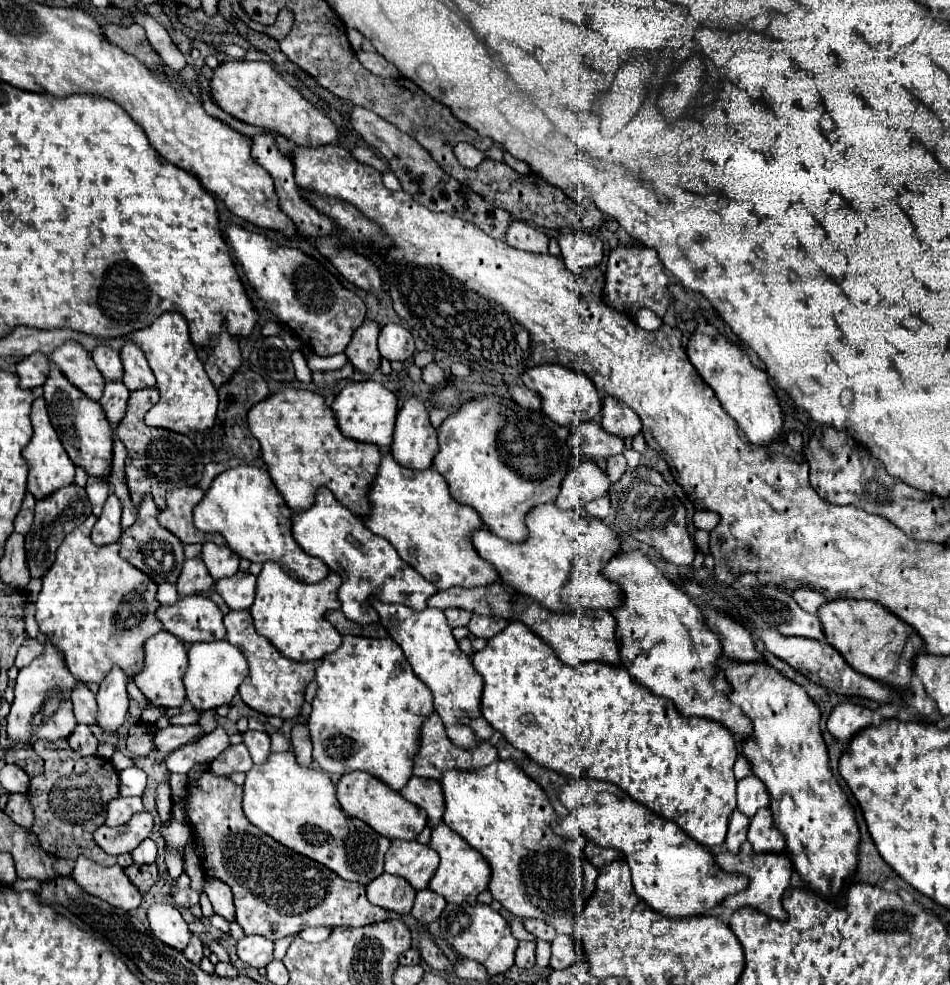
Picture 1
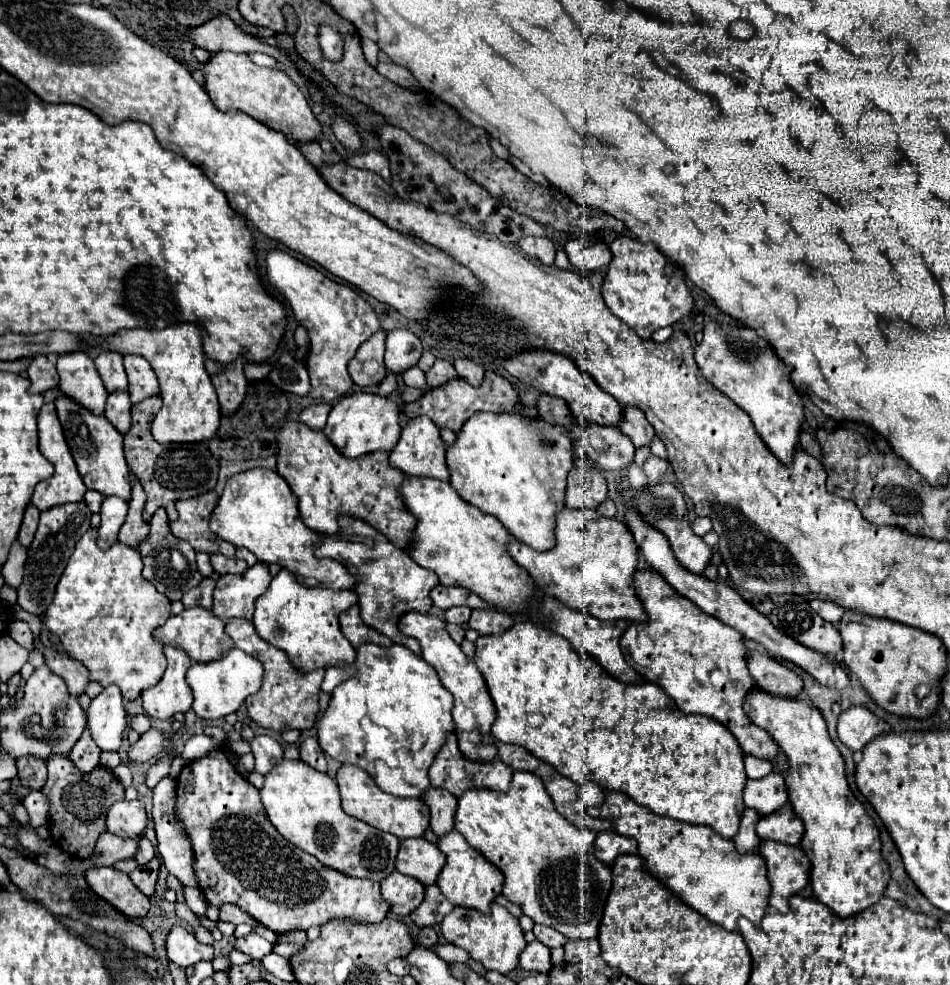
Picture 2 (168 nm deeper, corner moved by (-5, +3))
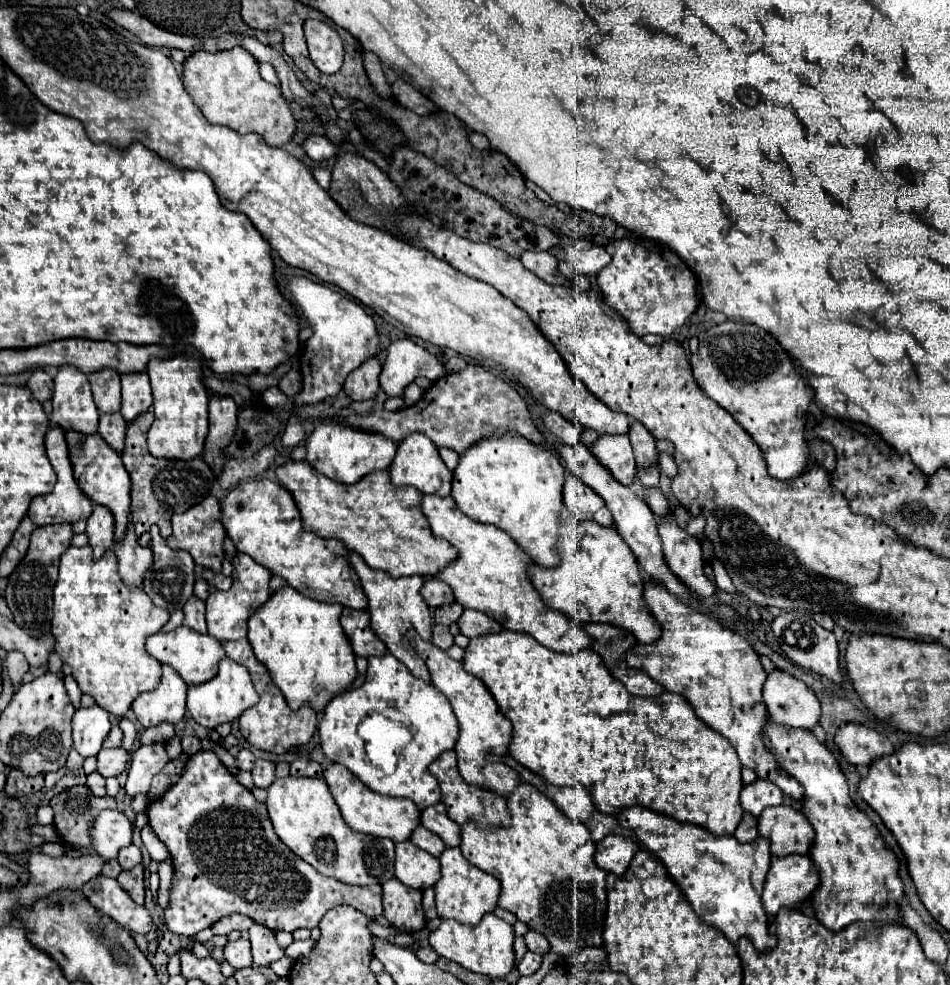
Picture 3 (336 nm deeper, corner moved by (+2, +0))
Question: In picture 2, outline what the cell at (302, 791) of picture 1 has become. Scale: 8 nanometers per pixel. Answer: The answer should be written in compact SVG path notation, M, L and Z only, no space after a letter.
M284 760L266 776L260 796L276 830L294 846L316 856L324 866L346 876L378 882L396 870L394 860L400 840L348 816L340 806L338 784L328 774L316 772L302 760Z

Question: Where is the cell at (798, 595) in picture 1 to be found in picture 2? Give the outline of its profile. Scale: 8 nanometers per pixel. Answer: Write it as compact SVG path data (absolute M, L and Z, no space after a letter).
M812 600L812 610L822 616L826 622L832 622L832 624L840 624L842 620L842 614L844 614L844 608L840 608L838 604L834 602L824 602L824 600Z

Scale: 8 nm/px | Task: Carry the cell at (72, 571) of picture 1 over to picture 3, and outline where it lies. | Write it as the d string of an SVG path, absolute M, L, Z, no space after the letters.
M71 545L63 553L51 619L57 655L71 667L71 675L79 689L91 695L97 705L111 715L123 717L139 693L157 687L161 663L145 651L145 639L161 631L167 621L169 611L155 607L143 589L123 583L117 575L117 557L113 549L99 561L91 557L89 545Z

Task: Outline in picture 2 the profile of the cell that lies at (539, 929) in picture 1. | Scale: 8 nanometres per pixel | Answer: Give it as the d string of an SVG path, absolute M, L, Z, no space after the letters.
M536 924L532 932L536 934L536 940L542 942L542 944L546 944L548 948L560 948L560 946L564 946L564 944L568 942L560 932L556 932L556 930L548 928L548 926L540 926L540 924Z

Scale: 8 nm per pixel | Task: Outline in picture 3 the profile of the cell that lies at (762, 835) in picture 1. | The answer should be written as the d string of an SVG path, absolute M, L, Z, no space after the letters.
M779 805L779 807L765 809L759 817L759 831L761 831L761 837L769 839L771 853L777 855L777 857L785 857L785 855L793 855L793 853L807 855L809 847L813 843L813 837L815 837L815 831L813 831L811 823L807 821L807 817L801 811L797 811L789 805Z

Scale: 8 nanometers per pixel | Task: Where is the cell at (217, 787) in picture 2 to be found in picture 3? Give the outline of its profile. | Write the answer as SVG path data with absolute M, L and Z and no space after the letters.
M199 751L187 759L181 779L167 789L159 801L147 807L151 827L167 845L175 867L175 877L171 883L171 907L165 911L165 925L171 933L195 937L201 929L211 927L215 921L231 913L247 915L271 931L289 933L301 927L317 927L321 917L337 905L351 905L371 919L383 913L381 885L345 885L315 871L309 863L291 853L289 847L283 845L275 835L265 803L259 803L249 789L235 783L239 781L225 769L213 751Z

